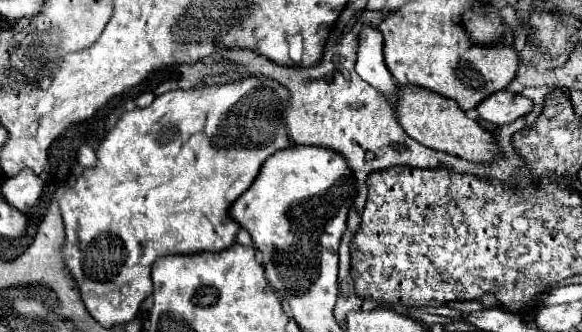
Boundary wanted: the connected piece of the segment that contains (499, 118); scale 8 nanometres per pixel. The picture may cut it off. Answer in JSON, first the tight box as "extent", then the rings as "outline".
{"extent":[476,91,532,125],"outline":[[[498,91],[488,99],[484,99],[476,107],[476,111],[484,121],[490,121],[494,125],[504,125],[526,115],[530,107],[532,107],[532,101],[524,99],[522,95],[510,93],[510,91]]]}

